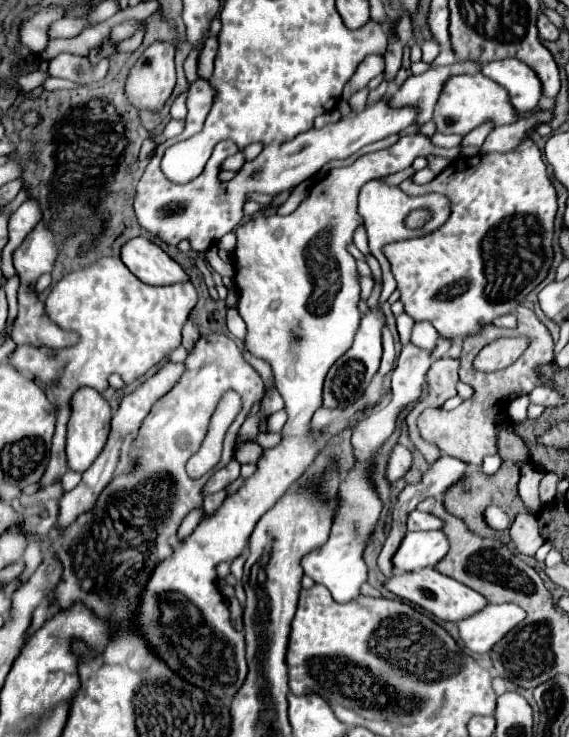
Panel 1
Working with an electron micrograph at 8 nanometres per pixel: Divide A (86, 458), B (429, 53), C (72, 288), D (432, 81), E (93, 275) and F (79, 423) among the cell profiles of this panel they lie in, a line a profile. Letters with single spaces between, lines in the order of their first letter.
A F
B
C E
D

